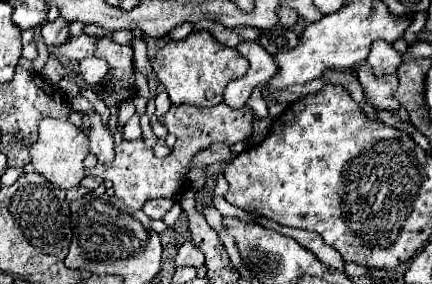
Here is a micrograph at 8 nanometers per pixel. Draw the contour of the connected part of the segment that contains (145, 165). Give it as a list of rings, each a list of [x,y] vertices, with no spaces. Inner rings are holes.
[[[173,104],[171,110],[161,118],[161,124],[169,130],[169,134],[175,134],[177,138],[167,158],[157,158],[153,154],[153,148],[147,148],[143,144],[143,138],[123,140],[121,144],[115,146],[115,160],[111,164],[97,164],[95,168],[87,170],[87,174],[103,176],[103,180],[111,180],[115,196],[121,198],[129,208],[139,210],[151,198],[173,198],[187,180],[187,174],[191,170],[191,160],[207,146],[215,142],[233,146],[237,142],[247,140],[253,134],[253,120],[255,114],[249,106],[231,108],[227,104],[219,104],[215,108],[197,108],[189,104],[179,104],[179,106]]]

